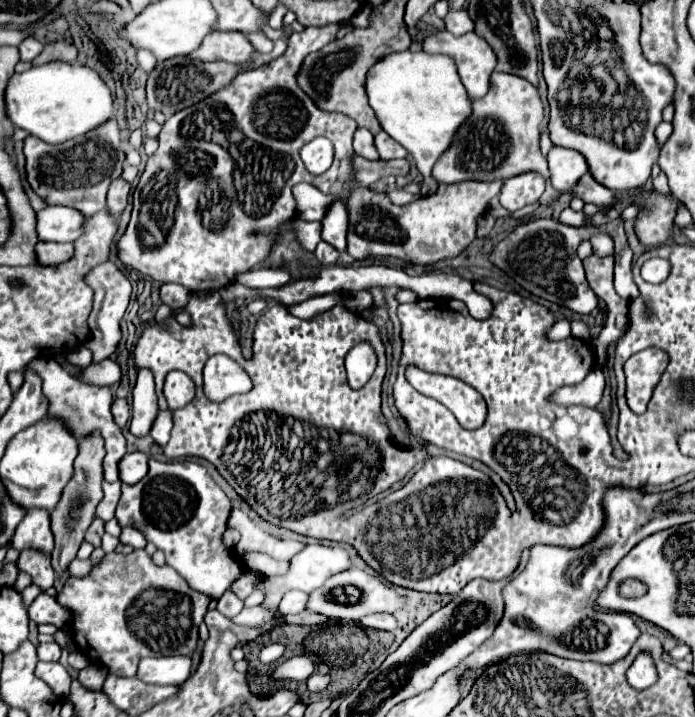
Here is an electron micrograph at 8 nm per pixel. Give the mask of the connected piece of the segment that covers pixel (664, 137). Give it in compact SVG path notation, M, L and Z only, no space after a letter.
M661 122L659 126L657 126L657 130L655 130L655 136L657 136L657 142L663 146L667 140L669 140L669 136L673 134L673 124L671 122Z

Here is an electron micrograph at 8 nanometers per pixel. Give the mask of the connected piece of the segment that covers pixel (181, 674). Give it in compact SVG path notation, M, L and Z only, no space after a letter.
M157 656L139 662L137 678L147 684L181 684L193 672L191 656Z

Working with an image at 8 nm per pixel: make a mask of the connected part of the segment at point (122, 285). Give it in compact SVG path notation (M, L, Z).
M103 262L99 266L95 266L87 276L85 282L93 288L95 296L93 296L93 312L89 316L89 328L91 334L85 342L85 346L91 350L93 354L93 362L101 362L107 360L119 346L121 342L121 318L129 306L129 298L131 298L131 282L127 280L127 276L113 264L113 262Z

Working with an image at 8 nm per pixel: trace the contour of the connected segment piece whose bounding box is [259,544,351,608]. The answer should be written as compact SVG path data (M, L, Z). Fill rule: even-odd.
M309 544L305 546L293 560L291 560L291 568L285 576L273 576L273 578L265 578L259 588L267 590L267 598L263 602L263 606L267 608L273 608L279 604L281 596L287 592L287 590L303 590L303 592L313 592L317 588L321 588L333 574L339 574L343 570L351 568L351 560L349 560L349 554L345 548L337 546L337 544Z

